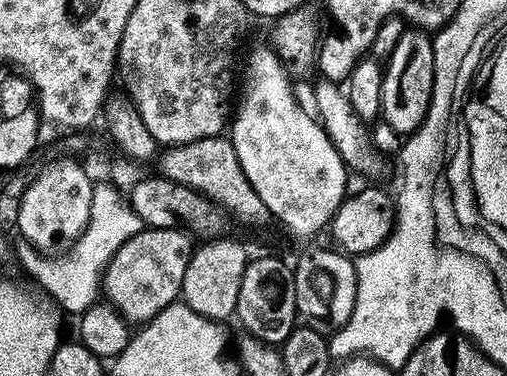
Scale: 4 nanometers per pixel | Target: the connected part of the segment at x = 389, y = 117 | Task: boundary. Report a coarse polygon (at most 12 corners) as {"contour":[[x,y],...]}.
{"contour":[[408,29],[385,63],[381,118],[417,134],[434,98],[434,41]]}

